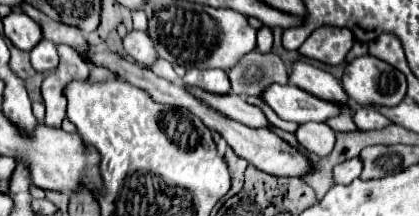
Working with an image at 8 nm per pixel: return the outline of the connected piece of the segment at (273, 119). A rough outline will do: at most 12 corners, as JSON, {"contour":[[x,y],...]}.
{"contour":[[250,96],[248,103],[262,109],[269,122],[288,132],[295,133],[299,125],[280,119],[259,97]]}

